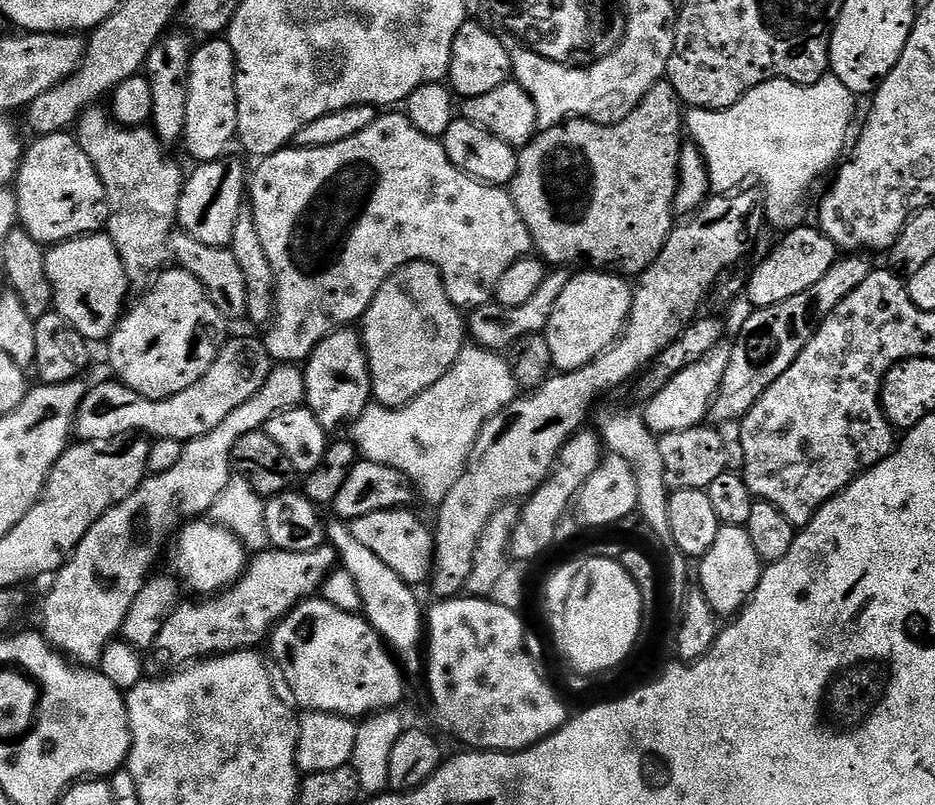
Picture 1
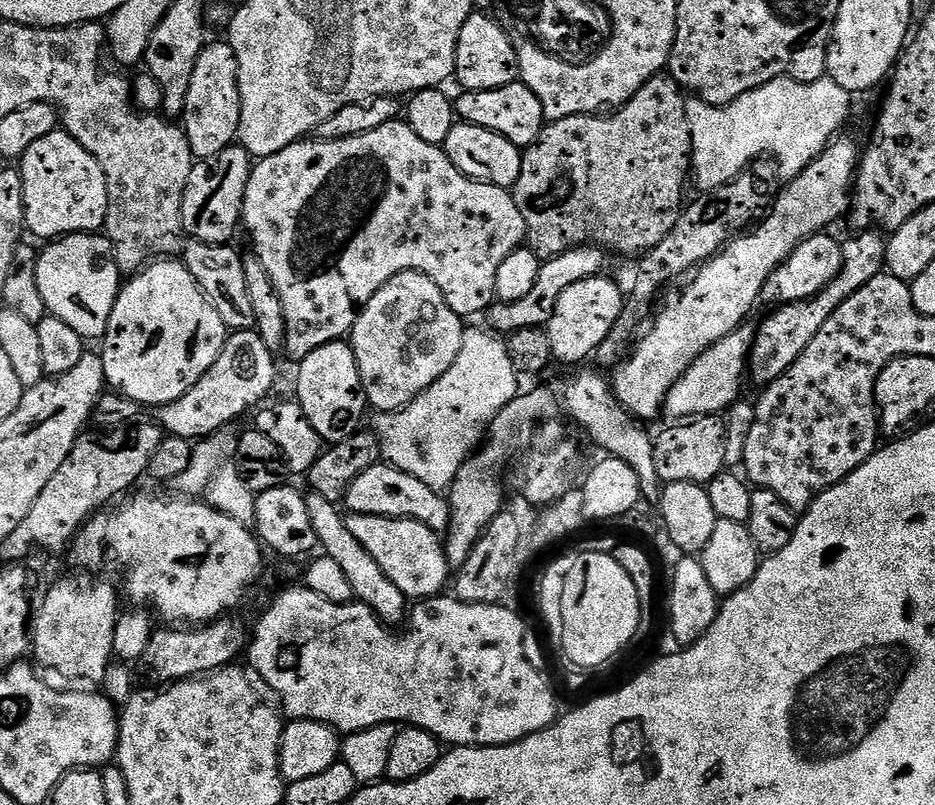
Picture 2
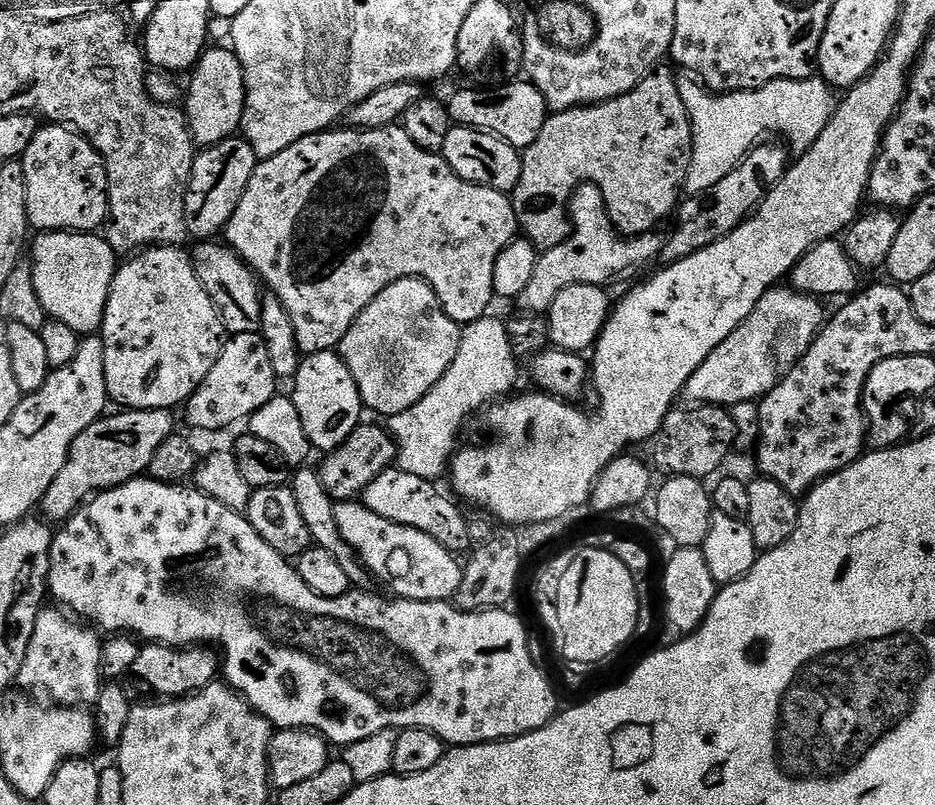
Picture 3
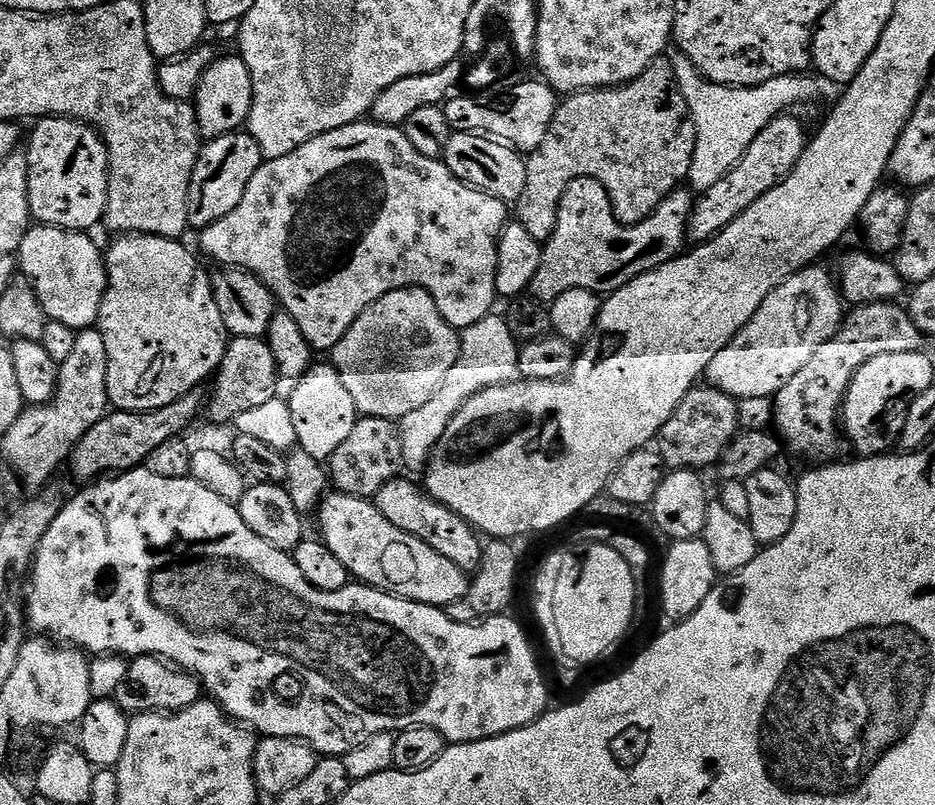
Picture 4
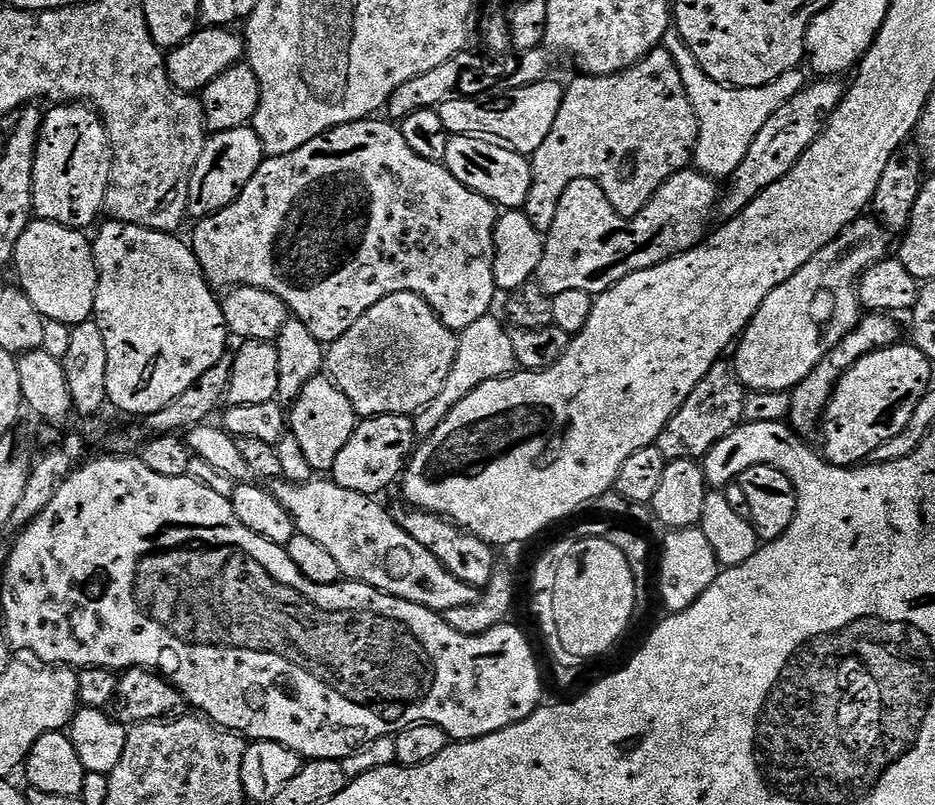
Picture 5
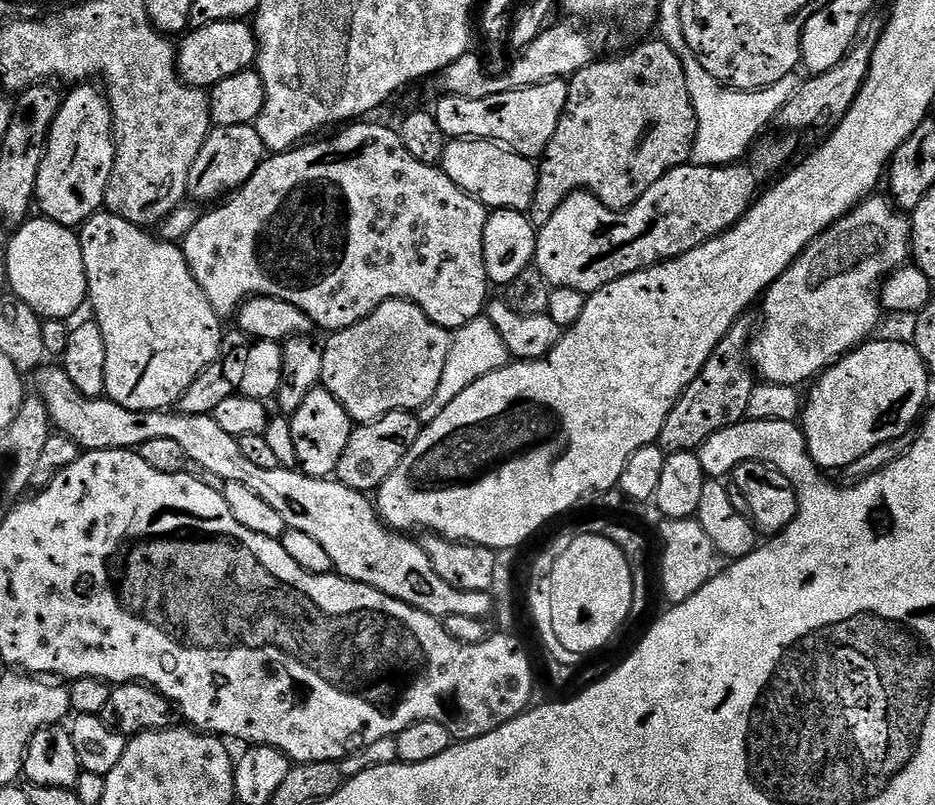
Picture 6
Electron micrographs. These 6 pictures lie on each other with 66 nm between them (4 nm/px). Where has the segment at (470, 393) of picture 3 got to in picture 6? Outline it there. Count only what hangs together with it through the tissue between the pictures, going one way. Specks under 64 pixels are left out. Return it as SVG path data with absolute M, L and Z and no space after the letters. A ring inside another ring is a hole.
M481 318L455 329L452 332L450 355L446 358L446 367L442 369L442 378L438 381L438 390L434 390L434 398L430 398L426 406L418 409L421 425L434 422L434 418L438 418L438 414L442 414L442 410L446 410L446 406L450 406L450 402L454 402L454 398L466 390L466 386L474 386L478 378L486 378L486 374L504 368L509 362L506 342L502 342L502 334L494 330L494 322Z

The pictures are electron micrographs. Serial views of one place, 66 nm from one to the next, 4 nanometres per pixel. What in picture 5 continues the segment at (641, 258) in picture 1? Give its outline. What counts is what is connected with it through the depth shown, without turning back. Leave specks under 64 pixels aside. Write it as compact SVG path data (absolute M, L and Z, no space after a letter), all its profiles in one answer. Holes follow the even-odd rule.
M663 46L654 49L634 66L609 76L577 75L577 80L565 87L562 110L554 118L554 127L546 134L546 142L532 153L532 181L524 211L534 222L534 230L547 234L556 217L562 190L578 178L590 178L602 186L610 206L619 216L639 216L646 202L674 174L685 171L693 163L696 143L700 133L700 119L694 114L694 106L682 86L682 74L678 74L678 62Z

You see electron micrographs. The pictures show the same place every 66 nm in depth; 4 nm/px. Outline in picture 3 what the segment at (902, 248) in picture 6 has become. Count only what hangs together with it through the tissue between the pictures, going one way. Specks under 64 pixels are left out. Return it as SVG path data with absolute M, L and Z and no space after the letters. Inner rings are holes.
M788 286L769 288L758 306L750 310L750 318L746 318L746 322L742 322L742 326L738 326L738 330L734 330L730 338L726 338L726 342L722 342L722 346L718 346L718 350L698 366L698 370L694 370L683 395L689 396L693 405L733 406L747 400L759 401L776 385L782 370L795 364L815 342L826 323L826 312L824 316L820 304L823 303L817 297Z

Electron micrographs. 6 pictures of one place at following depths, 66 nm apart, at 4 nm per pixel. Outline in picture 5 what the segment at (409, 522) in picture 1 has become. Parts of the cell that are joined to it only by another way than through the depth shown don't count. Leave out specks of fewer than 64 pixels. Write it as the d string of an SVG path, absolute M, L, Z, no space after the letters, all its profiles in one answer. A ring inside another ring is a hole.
M313 478L306 484L276 482L270 490L286 506L290 518L294 518L297 533L314 538L335 560L342 570L342 577L357 584L377 588L391 596L421 604L433 612L444 613L463 604L471 604L474 589L460 582L426 550L426 546L414 542L391 511L383 508L379 499L366 494L354 494L354 490L342 490L328 478Z

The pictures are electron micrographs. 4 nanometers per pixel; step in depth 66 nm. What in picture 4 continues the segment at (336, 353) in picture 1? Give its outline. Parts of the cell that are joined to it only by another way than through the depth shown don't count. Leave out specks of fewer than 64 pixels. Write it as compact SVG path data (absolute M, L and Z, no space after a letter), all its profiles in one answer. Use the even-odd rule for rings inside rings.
M331 362L313 363L302 382L294 386L294 394L290 394L286 399L290 414L294 414L294 432L298 447L306 450L306 454L327 462L334 450L338 450L338 446L346 442L346 437L350 430L354 430L358 419L354 398L350 398L350 390L346 390L338 370Z

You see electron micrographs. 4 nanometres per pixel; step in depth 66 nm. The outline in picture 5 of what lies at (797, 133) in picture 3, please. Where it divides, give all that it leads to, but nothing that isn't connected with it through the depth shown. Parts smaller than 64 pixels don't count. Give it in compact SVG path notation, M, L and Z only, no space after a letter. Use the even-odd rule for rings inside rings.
M674 26L669 27L662 46L672 55L674 62L678 62L678 74L682 74L682 86L686 86L686 94L694 106L694 114L700 119L695 163L716 164L715 175L721 176L720 178L732 175L732 171L742 162L742 158L746 158L750 142L758 138L758 130L766 126L766 118L770 118L770 114L774 114L778 106L794 98L794 94L802 91L806 83L803 71L797 70L782 74L782 78L761 88L730 88L726 84L714 82L714 78L710 78L706 70L698 66L698 58L690 54L690 50L684 45L684 39L680 36L680 31Z

